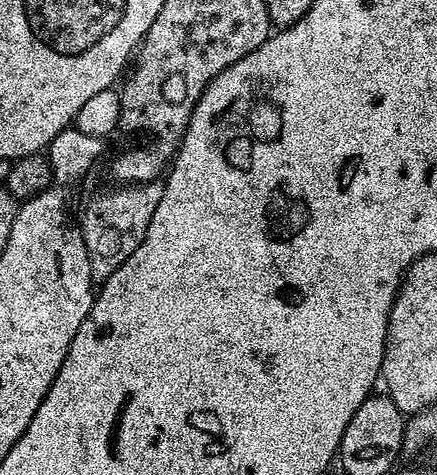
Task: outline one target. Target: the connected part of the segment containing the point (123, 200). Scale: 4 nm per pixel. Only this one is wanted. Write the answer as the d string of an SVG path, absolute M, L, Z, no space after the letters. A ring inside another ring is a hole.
M164 181L142 182L140 184L121 184L117 190L105 190L97 194L85 206L85 215L80 215L81 235L87 244L87 252L91 260L91 272L94 283L106 282L120 268L123 260L139 248L143 236L147 236L147 228L151 224L151 216L155 216L155 208L163 196Z

